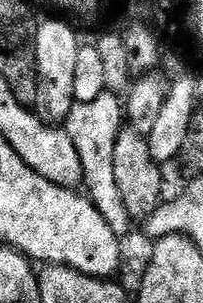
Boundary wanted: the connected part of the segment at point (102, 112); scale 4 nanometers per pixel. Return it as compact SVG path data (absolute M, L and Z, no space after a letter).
M106 90L95 97L95 101L74 102L63 126L75 144L75 153L79 153L85 178L83 187L89 202L95 209L99 209L103 221L111 225L111 233L125 237L135 227L135 220L127 213L127 205L123 205L123 196L119 194L119 184L115 181L115 141L123 129L122 100L114 92Z

